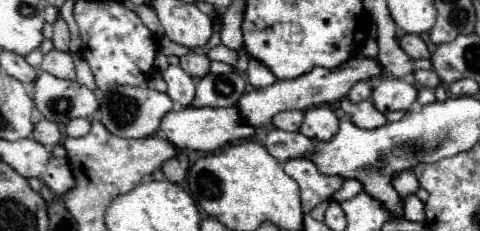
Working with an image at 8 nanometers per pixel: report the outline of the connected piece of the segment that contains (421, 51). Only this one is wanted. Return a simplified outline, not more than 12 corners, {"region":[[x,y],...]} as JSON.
{"region":[[417,34],[399,38],[411,58],[429,58],[425,42]]}

